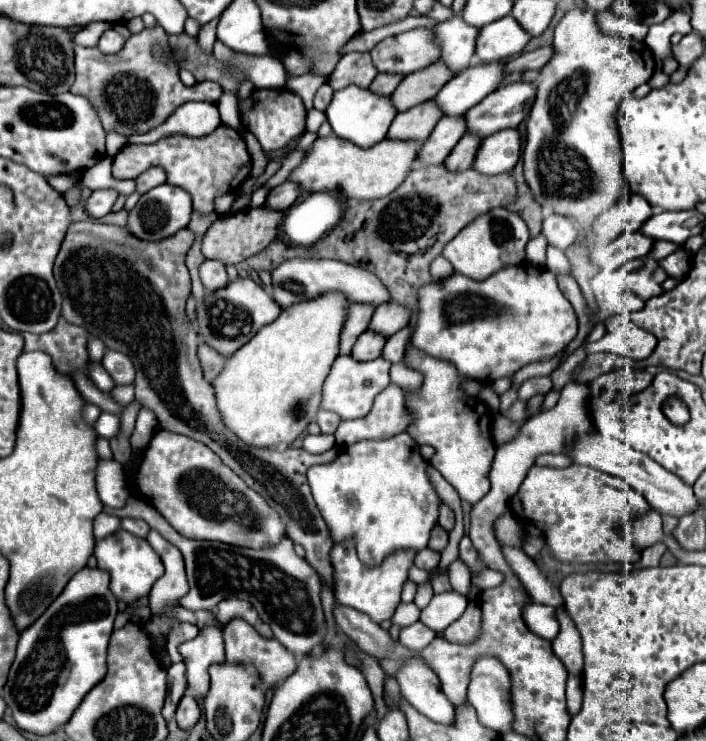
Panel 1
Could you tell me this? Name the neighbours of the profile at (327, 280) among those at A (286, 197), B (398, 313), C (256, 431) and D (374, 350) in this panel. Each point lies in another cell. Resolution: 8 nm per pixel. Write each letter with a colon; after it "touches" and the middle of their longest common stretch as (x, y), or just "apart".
A: apart
B: touches (383, 303)
C: touches (318, 296)
D: apart

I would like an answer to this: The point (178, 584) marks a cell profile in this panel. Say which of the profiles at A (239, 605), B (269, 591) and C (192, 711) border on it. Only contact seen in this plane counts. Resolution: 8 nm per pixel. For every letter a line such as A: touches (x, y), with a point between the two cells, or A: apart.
A: apart
B: touches (182, 557)
C: apart

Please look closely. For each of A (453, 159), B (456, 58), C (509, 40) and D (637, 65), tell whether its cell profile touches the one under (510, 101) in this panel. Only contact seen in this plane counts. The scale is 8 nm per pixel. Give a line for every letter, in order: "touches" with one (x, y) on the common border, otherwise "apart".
A: touches (474, 134)
B: apart
C: apart
D: touches (532, 100)

